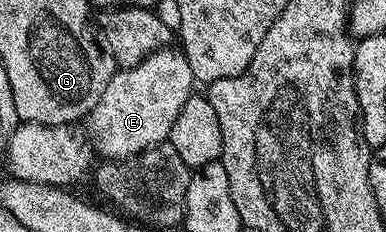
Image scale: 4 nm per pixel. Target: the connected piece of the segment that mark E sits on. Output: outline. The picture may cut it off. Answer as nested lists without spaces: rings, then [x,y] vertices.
[[[163,49],[152,53],[140,65],[124,67],[115,70],[112,81],[100,93],[100,101],[90,110],[88,116],[88,138],[97,154],[103,160],[113,161],[132,158],[142,151],[148,150],[155,144],[165,144],[170,137],[172,125],[180,109],[184,109],[184,101],[192,94],[196,87],[196,80],[192,69],[188,69],[188,61],[181,50]]]

